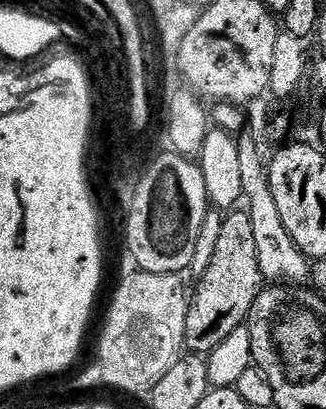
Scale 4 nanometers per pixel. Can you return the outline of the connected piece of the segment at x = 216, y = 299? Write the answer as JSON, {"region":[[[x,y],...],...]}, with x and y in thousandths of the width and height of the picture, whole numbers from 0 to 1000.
{"region":[[[706,518],[690,526],[675,587],[650,641],[620,680],[604,682],[589,709],[571,795],[571,856],[595,870],[647,866],[724,802],[736,802],[767,775],[767,758],[810,682],[798,665],[798,636],[785,626],[785,575],[773,567],[764,521]]]}

